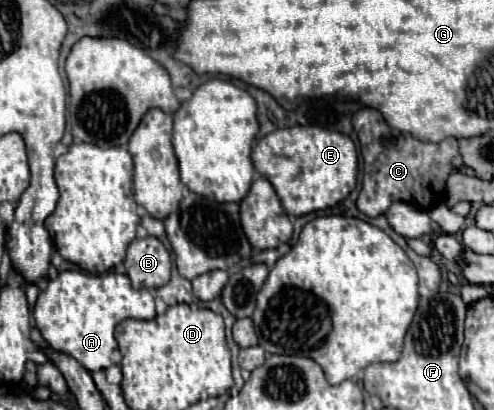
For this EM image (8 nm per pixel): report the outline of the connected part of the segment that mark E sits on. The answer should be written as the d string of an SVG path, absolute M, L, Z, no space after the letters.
M320 126L280 128L264 136L252 150L252 162L270 180L284 210L292 216L336 206L356 186L358 176L358 154L352 138Z

